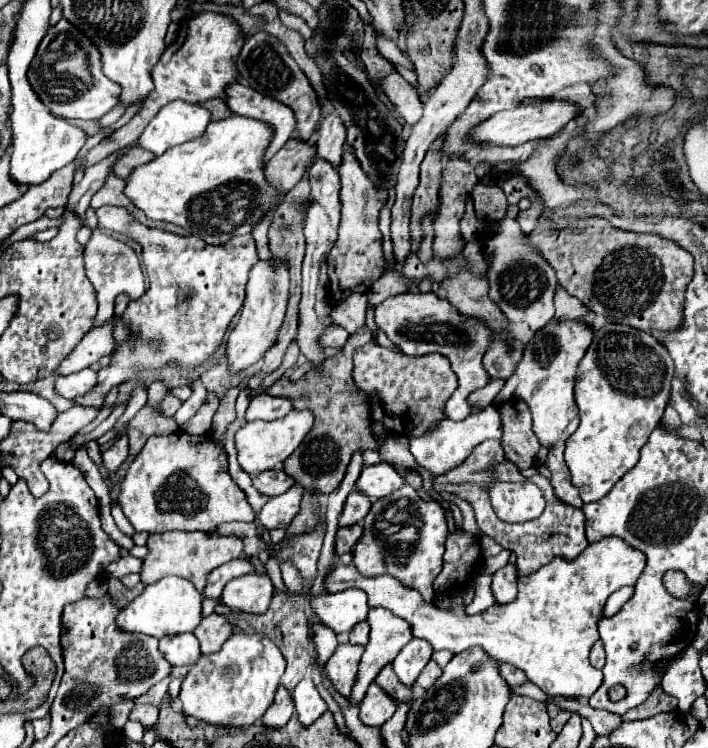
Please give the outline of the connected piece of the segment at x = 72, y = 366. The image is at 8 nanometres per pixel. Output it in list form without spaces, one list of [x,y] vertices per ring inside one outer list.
[[[111,318],[105,326],[93,328],[89,334],[85,334],[85,338],[73,348],[73,354],[69,354],[69,358],[65,358],[61,366],[57,366],[57,376],[89,368],[95,362],[109,356],[113,350],[115,342],[113,342],[113,318]]]

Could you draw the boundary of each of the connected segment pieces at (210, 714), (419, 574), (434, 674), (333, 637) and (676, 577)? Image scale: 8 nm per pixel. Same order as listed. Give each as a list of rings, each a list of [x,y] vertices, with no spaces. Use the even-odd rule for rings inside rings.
[[[235,634],[215,654],[201,656],[185,676],[179,692],[181,710],[211,726],[237,728],[259,724],[265,710],[273,704],[285,660],[279,648],[263,634]]]
[[[405,484],[393,494],[373,502],[367,518],[363,520],[363,538],[355,546],[353,562],[365,576],[391,574],[405,586],[417,588],[427,602],[434,602],[433,581],[441,572],[447,518],[439,502],[429,502],[417,496],[417,492]]]
[[[431,660],[431,662],[425,666],[425,670],[419,674],[419,678],[417,678],[417,686],[421,686],[421,688],[429,688],[440,675],[441,668]]]
[[[313,618],[313,636],[311,636],[311,642],[315,646],[315,654],[317,654],[317,664],[319,664],[319,670],[323,674],[323,664],[325,660],[335,652],[337,648],[337,634],[333,630],[329,630],[327,626],[323,626],[317,618]]]
[[[669,570],[663,574],[663,586],[673,598],[685,598],[691,592],[691,582],[677,570]]]

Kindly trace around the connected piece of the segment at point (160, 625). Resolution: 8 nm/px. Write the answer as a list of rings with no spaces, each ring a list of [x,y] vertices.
[[[169,576],[161,578],[155,584],[145,586],[145,590],[133,602],[129,602],[125,608],[119,610],[115,622],[119,630],[141,632],[153,638],[163,638],[165,634],[175,636],[183,632],[193,632],[201,622],[201,602],[203,596],[193,588],[191,582],[187,582],[185,578]]]

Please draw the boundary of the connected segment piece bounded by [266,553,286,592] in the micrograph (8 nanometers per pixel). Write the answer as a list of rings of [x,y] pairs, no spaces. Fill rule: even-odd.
[[[270,553],[270,558],[266,565],[266,569],[268,576],[271,578],[271,581],[275,586],[275,591],[286,591],[286,587],[284,586],[281,571],[279,568],[279,561],[277,560],[276,556],[272,553]]]

